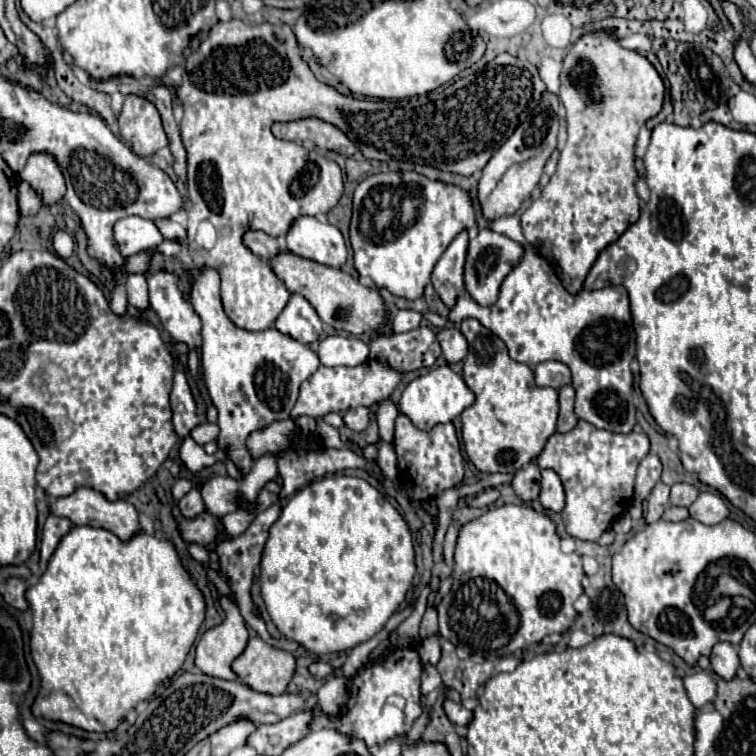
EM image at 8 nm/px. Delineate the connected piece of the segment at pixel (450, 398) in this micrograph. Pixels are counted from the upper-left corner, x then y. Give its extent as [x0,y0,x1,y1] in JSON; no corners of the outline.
[398,366,474,430]

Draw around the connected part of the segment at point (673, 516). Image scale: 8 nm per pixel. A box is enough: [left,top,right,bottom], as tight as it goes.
[662,506,688,522]

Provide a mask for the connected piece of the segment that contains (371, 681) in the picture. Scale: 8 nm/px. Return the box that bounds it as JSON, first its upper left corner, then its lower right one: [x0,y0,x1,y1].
[336,648,422,746]

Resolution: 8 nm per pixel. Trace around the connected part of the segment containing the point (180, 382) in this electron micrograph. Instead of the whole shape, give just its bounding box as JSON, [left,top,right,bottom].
[170,372,198,438]

